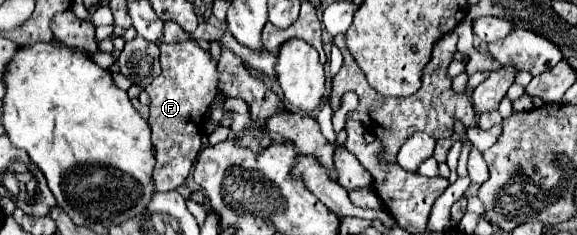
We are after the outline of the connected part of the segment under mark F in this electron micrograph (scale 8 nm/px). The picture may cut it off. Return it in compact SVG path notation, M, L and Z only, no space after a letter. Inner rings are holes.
M196 40L160 44L160 52L162 74L146 86L146 92L150 96L148 124L152 130L152 144L156 146L156 168L152 172L152 180L158 192L168 192L176 190L186 180L196 162L202 138L200 124L216 96L218 70L216 58L202 50Z

